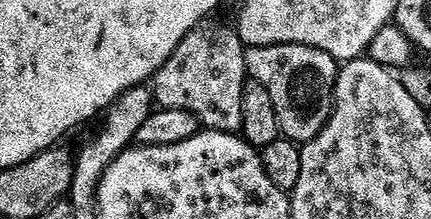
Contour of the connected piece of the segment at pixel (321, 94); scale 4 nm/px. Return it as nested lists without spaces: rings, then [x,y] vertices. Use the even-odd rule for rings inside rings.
[[[276,44],[275,46],[246,47],[245,67],[252,79],[258,80],[271,94],[275,102],[275,114],[279,118],[281,136],[286,140],[304,142],[313,140],[323,130],[323,126],[333,113],[333,91],[337,85],[338,61],[323,50],[315,50],[302,44]]]

